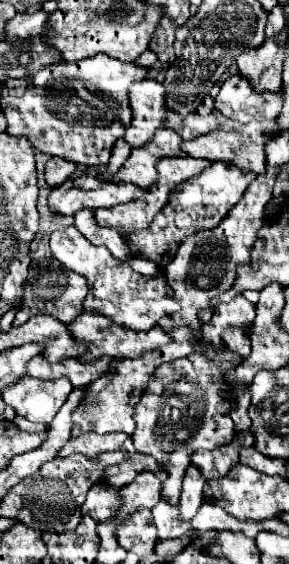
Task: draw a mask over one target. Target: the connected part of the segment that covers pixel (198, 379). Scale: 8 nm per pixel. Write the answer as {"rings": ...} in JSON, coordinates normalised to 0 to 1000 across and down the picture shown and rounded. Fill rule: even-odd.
{"rings":[[[682,617],[661,631],[557,649],[522,667],[509,691],[488,699],[488,709],[467,716],[460,741],[474,748],[474,759],[453,773],[467,784],[467,798],[481,805],[536,812],[536,819],[578,837],[557,887],[592,890],[592,897],[619,890],[626,851],[647,826],[661,823],[661,805],[675,798],[744,798],[751,791],[785,787],[813,777],[806,745],[792,738],[799,699],[772,670],[779,660],[820,649],[834,638],[841,635],[799,621],[751,628],[737,638],[716,638]],[[592,702],[647,702],[647,723],[592,720]]]}

